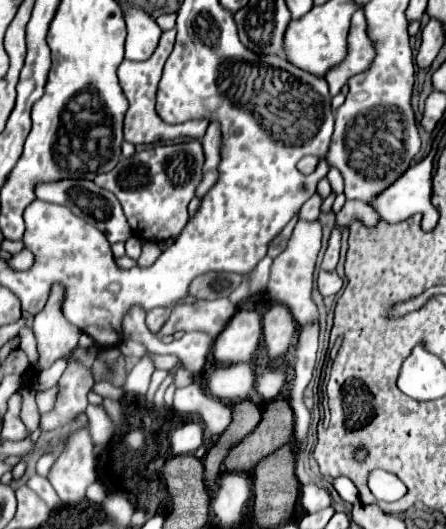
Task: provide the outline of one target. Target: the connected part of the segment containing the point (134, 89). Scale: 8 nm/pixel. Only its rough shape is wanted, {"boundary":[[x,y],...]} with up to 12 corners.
{"boundary":[[175,30],[161,34],[145,62],[123,60],[117,76],[129,100],[123,138],[153,144],[201,140],[205,120],[163,124],[155,92]]}

